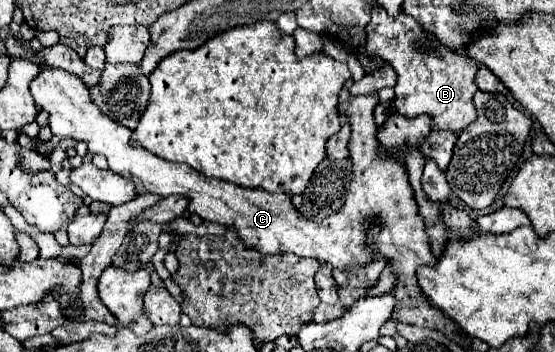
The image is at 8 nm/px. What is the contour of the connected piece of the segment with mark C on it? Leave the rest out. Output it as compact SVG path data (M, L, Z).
M42 66L40 74L30 82L30 92L36 104L40 104L48 112L48 124L54 136L86 142L88 152L92 156L104 154L104 158L108 160L108 168L112 172L132 174L144 184L148 192L160 196L180 194L190 198L190 212L200 214L204 220L234 226L244 238L246 246L256 248L264 254L294 252L304 258L324 260L334 268L350 270L354 266L368 262L368 258L372 256L368 254L370 250L366 226L374 216L380 216L382 232L374 240L374 250L394 264L394 270L398 272L398 284L392 288L392 292L402 302L402 306L398 306L398 310L392 314L392 320L412 322L416 326L428 326L440 332L454 334L454 322L448 320L440 310L432 308L422 298L416 284L416 268L422 264L432 266L436 264L436 258L430 252L428 236L424 232L424 224L420 220L412 188L408 184L406 168L398 162L378 158L376 122L372 116L374 106L378 104L376 94L352 96L348 102L338 106L338 110L348 116L348 122L352 126L352 138L348 148L354 162L354 178L350 182L346 204L340 208L340 212L324 218L322 222L310 222L294 208L288 194L270 194L266 190L252 190L224 180L204 178L204 174L196 174L196 170L192 170L190 166L156 158L156 154L144 150L142 146L136 146L136 142L132 142L132 130L112 122L106 114L102 114L90 98L90 88L66 70Z

